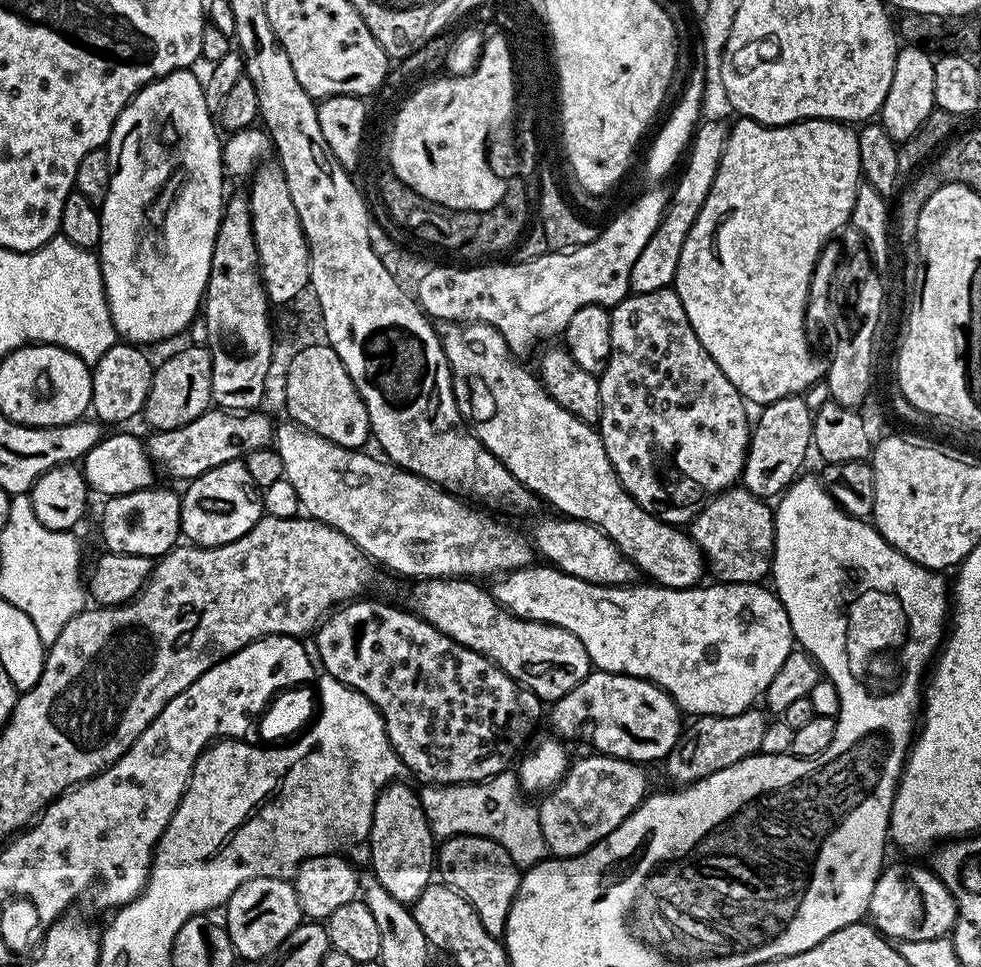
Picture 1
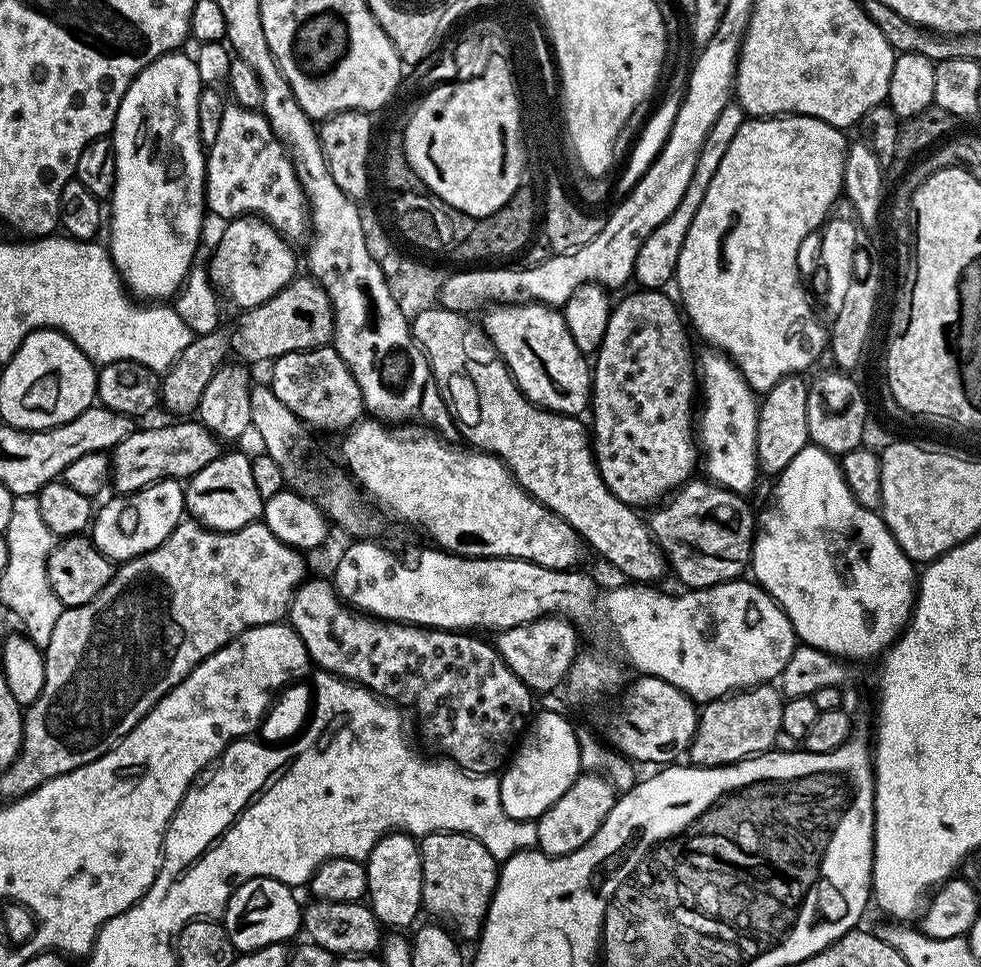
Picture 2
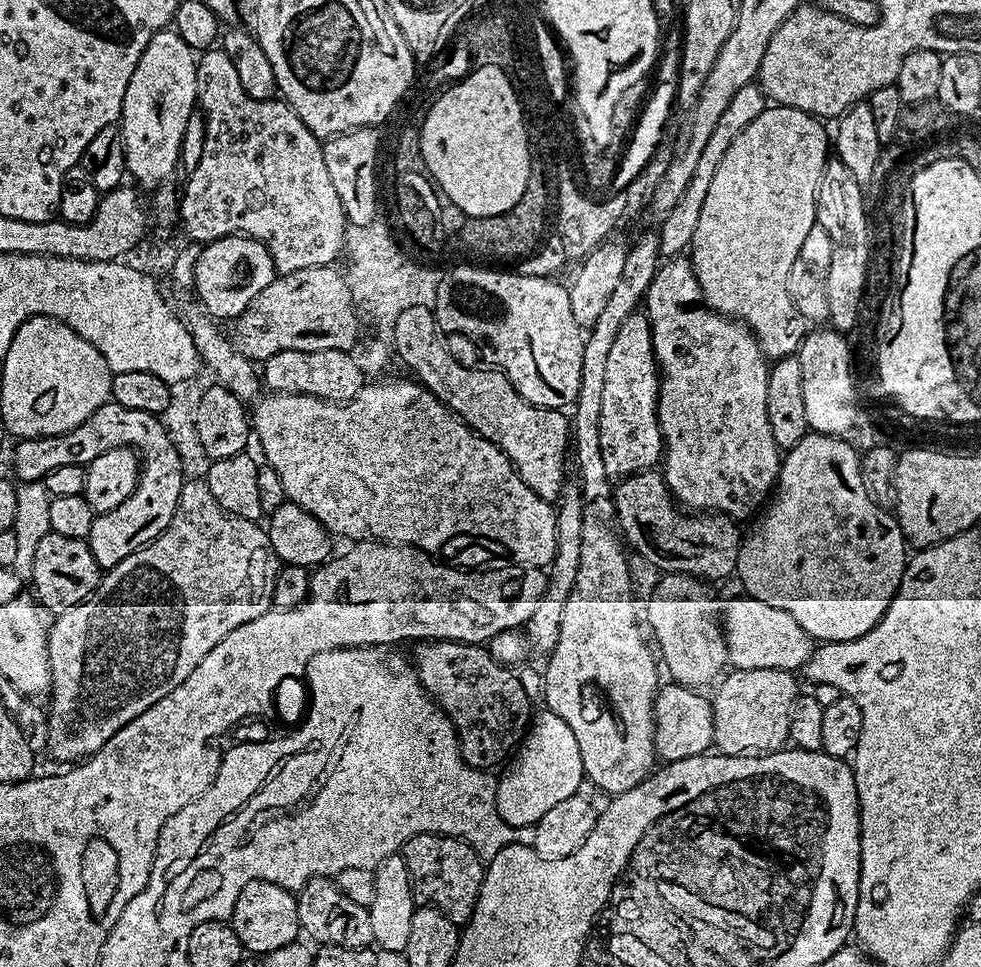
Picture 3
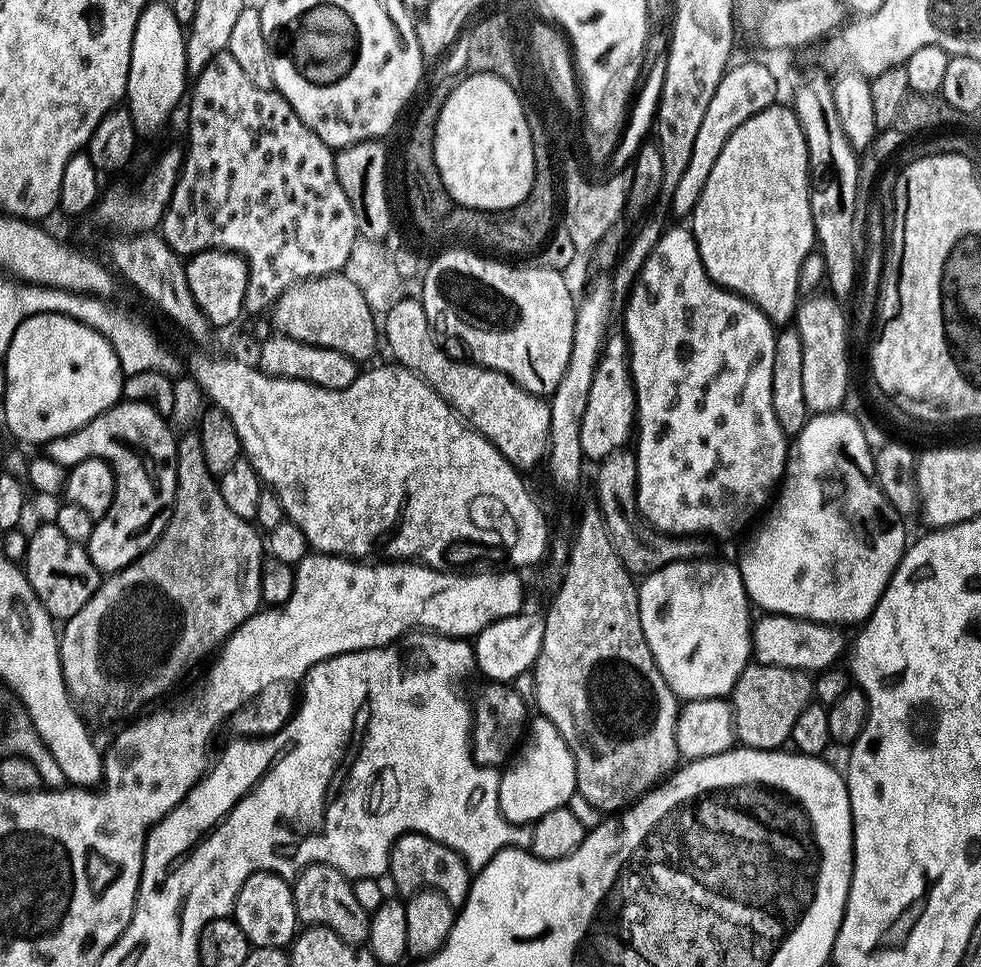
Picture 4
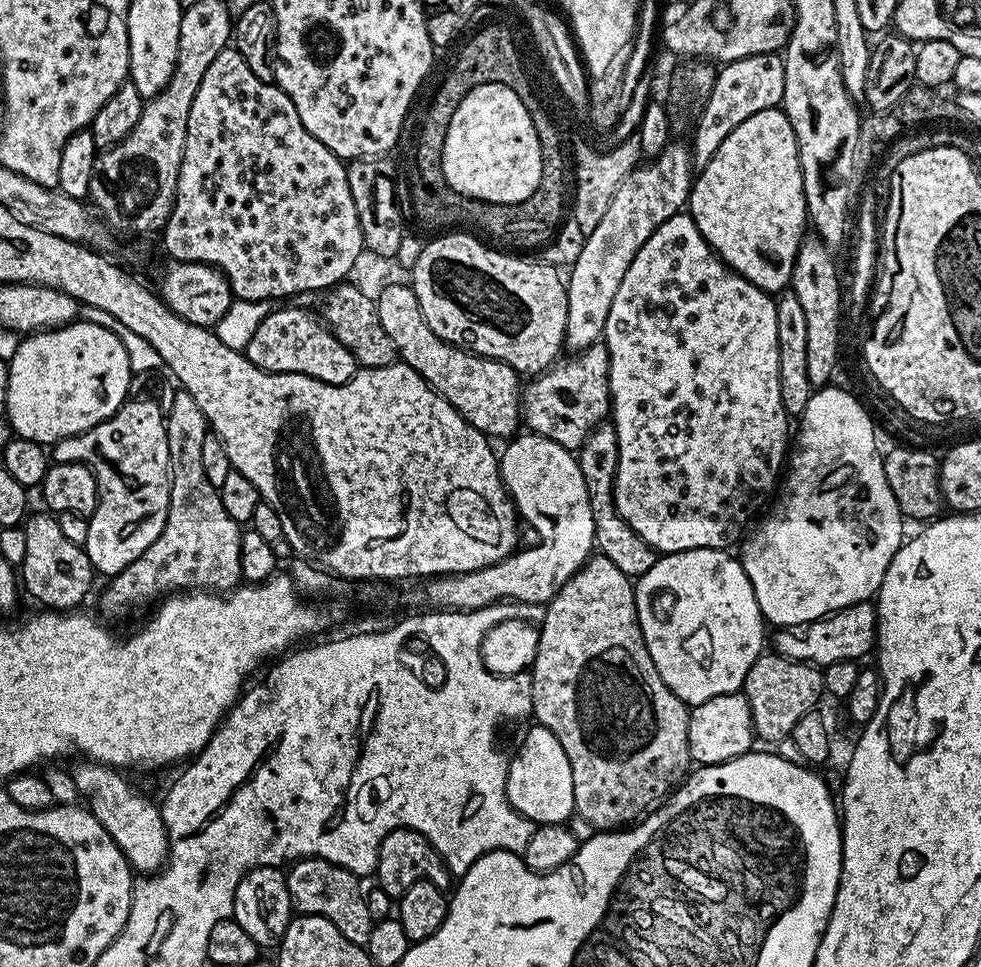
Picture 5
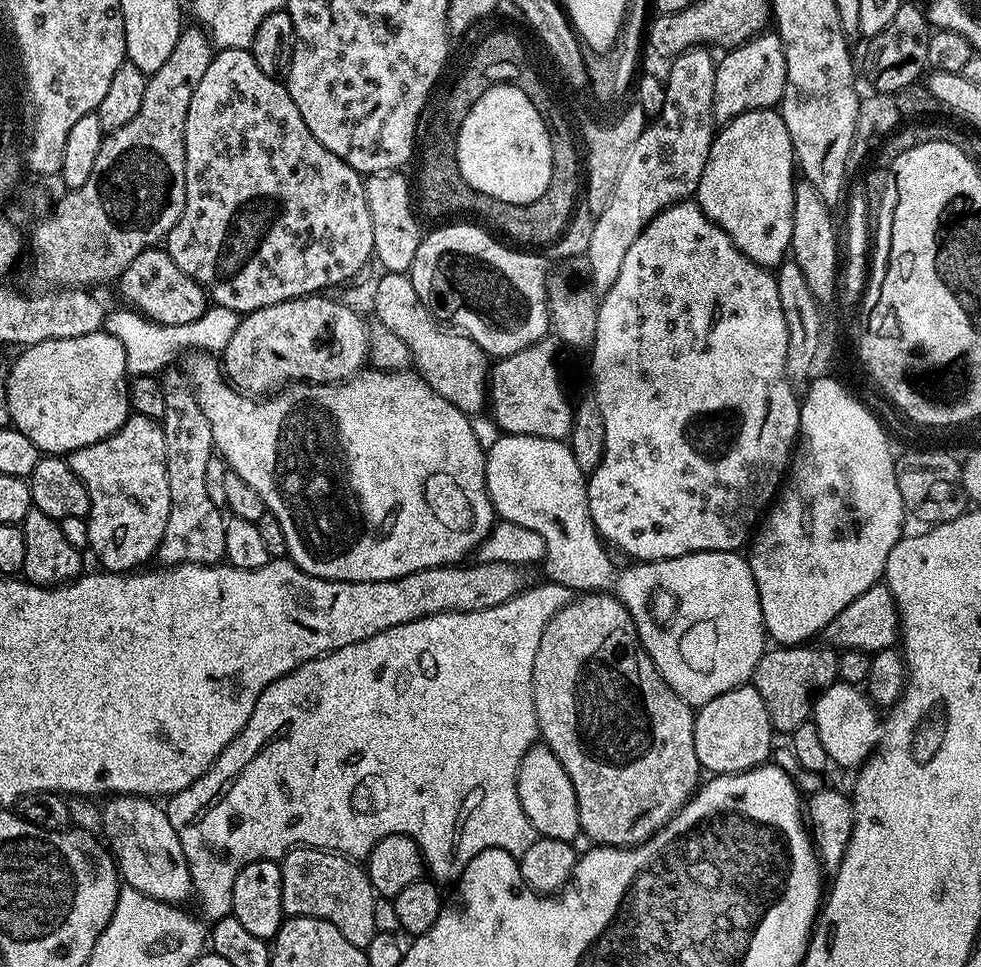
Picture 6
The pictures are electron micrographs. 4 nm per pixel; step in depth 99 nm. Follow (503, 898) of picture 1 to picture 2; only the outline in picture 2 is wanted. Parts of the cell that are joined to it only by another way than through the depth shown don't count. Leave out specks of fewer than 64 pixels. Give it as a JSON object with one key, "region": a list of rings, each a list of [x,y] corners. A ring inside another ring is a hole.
{"region":[[[432,832],[429,834],[429,836],[423,837],[423,839],[419,841],[419,846],[420,857],[422,858],[422,898],[420,899],[420,903],[422,905],[423,911],[425,913],[429,912],[429,914],[432,915],[429,917],[443,922],[449,929],[454,930],[455,935],[459,937],[461,941],[475,941],[477,937],[479,937],[480,931],[484,929],[484,919],[488,913],[490,902],[494,898],[496,884],[500,881],[500,864],[494,858],[494,854],[490,854],[490,850],[486,850],[486,846],[482,846],[482,842],[478,838],[467,836],[461,832]]]}

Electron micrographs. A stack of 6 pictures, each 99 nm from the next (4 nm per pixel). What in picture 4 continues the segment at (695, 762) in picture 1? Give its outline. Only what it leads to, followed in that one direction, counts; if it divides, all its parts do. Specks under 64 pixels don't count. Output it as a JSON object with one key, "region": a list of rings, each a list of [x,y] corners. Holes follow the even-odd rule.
{"region":[[[755,662],[748,663],[730,693],[737,741],[745,748],[757,748],[763,752],[783,749],[792,739],[794,722],[798,718],[798,714],[802,714],[802,710],[807,704],[813,703],[812,681],[813,677],[809,673],[794,668],[766,666]]]}

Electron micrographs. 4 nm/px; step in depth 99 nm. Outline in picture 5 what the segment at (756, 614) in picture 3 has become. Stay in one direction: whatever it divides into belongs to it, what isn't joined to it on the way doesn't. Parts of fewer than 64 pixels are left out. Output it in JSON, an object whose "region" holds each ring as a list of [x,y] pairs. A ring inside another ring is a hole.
{"region":[[[872,602],[855,604],[843,608],[841,612],[824,616],[821,620],[780,628],[777,633],[775,655],[817,666],[843,660],[859,661],[860,656],[866,655],[867,652],[869,655],[876,646],[876,606]]]}

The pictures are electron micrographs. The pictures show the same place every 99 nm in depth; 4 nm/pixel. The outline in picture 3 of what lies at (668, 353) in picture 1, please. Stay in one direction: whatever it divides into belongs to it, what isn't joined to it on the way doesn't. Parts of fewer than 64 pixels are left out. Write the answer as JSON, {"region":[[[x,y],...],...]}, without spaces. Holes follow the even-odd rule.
{"region":[[[643,311],[632,312],[621,329],[607,355],[606,376],[602,391],[600,420],[600,449],[602,462],[606,465],[609,478],[633,476],[636,472],[647,472],[661,463],[664,453],[664,439],[660,434],[660,423],[656,417],[656,407],[660,397],[660,370],[652,349],[652,327]]]}

